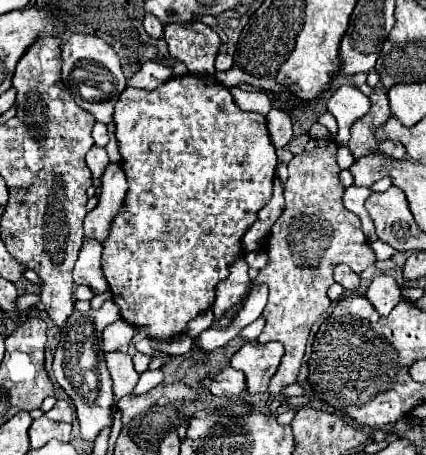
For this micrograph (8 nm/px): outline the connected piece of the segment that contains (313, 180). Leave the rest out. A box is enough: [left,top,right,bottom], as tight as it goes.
[253,139,375,395]

